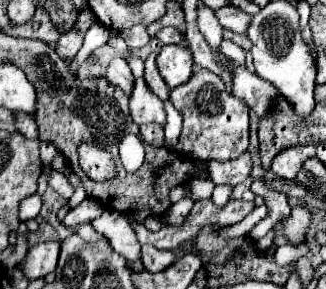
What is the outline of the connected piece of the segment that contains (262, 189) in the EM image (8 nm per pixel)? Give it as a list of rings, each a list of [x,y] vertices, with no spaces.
[[[262,179],[254,180],[254,183],[252,183],[252,191],[258,193],[260,197],[264,197],[264,205],[268,207],[268,215],[250,231],[250,237],[252,237],[254,241],[258,241],[258,239],[262,239],[276,223],[282,223],[282,219],[286,219],[286,215],[290,215],[290,205],[288,205],[286,195],[282,195],[282,193],[278,193],[278,191],[270,189],[270,187],[266,187],[266,185],[262,183]]]

